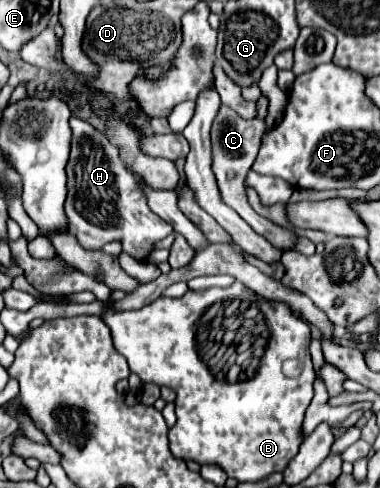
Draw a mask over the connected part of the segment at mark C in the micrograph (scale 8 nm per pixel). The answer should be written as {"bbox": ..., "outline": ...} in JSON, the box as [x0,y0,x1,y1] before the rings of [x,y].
{"bbox":[211,105,295,251],"outline":[[[221,105],[219,113],[215,115],[215,121],[211,125],[211,149],[213,149],[213,173],[217,177],[217,185],[221,191],[223,201],[233,207],[239,217],[251,227],[255,229],[259,235],[267,237],[275,247],[287,251],[291,249],[293,241],[295,241],[295,233],[289,229],[283,229],[275,223],[271,223],[269,219],[261,217],[259,213],[255,213],[247,201],[247,193],[245,193],[245,177],[251,171],[251,165],[257,157],[257,151],[261,147],[261,137],[265,131],[265,121],[261,119],[243,119],[237,111],[233,111],[229,105]]]}

